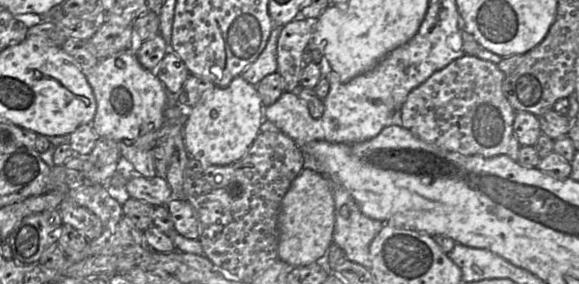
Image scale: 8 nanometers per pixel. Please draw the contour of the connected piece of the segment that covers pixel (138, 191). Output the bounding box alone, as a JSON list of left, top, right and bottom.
[126,176,174,207]

